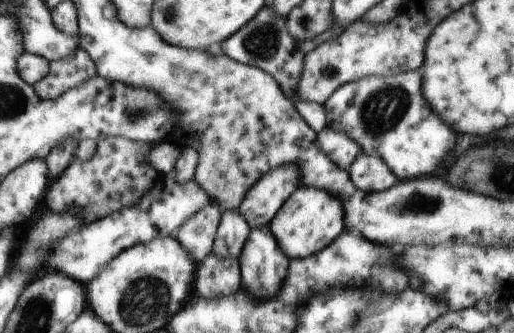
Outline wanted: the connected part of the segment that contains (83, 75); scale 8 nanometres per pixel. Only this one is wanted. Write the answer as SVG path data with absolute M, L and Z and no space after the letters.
M78 48L76 53L64 59L52 60L49 63L49 73L32 87L40 99L48 101L58 99L68 89L78 87L96 75L96 65L90 55Z

